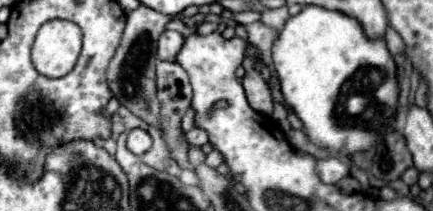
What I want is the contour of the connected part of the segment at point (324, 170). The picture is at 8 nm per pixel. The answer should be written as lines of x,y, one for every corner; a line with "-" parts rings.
330,155
326,159
318,159
316,161
316,171
318,171
318,177
324,181
324,183
330,183
330,185
336,185
340,179
348,177
350,171
348,171
348,163
342,161
340,157
336,155

